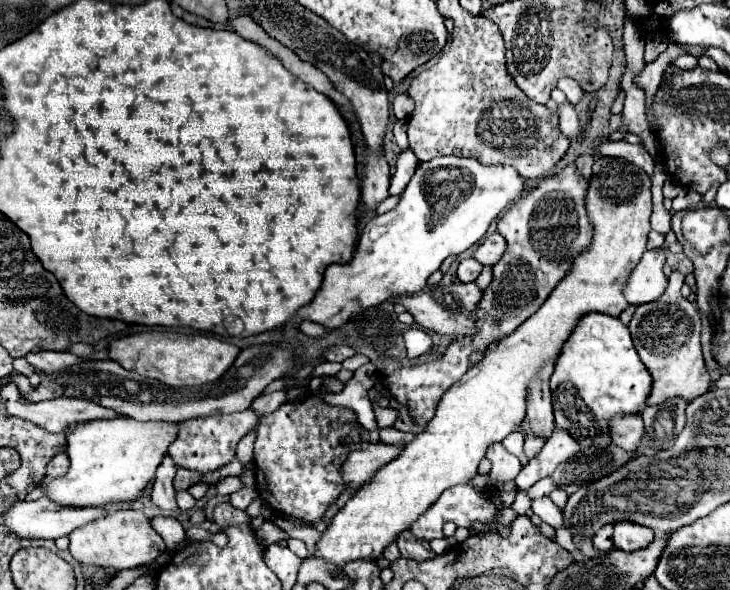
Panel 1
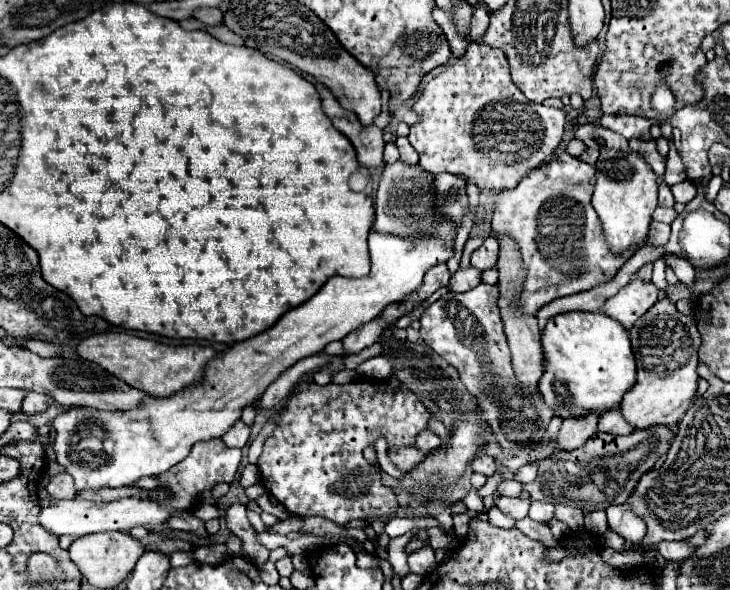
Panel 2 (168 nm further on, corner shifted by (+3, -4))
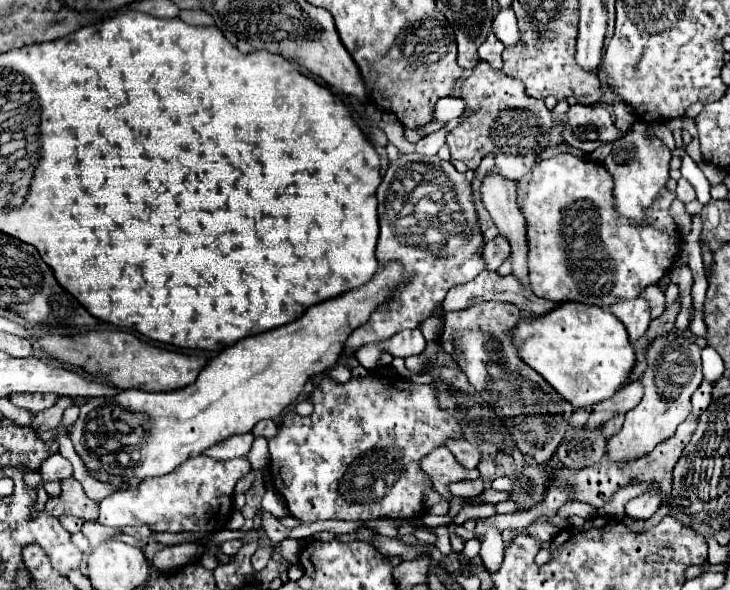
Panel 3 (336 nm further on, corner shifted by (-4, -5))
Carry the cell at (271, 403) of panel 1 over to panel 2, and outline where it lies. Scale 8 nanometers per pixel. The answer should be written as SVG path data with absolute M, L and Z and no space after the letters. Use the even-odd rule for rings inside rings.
M238 420L238 422L222 436L222 440L226 440L224 444L228 444L228 446L238 446L238 448L242 448L242 446L246 446L248 436L250 436L250 426L244 424L242 420Z

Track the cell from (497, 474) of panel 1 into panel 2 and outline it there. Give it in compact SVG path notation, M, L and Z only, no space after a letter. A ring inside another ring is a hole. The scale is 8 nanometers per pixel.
M478 454L478 456L472 460L472 470L490 476L490 474L496 470L496 460L490 458L490 456L486 456L486 454Z

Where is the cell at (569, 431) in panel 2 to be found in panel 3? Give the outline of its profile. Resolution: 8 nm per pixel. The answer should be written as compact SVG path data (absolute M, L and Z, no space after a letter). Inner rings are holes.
M633 381L633 383L625 385L623 389L619 389L619 393L615 393L615 397L595 405L585 429L595 429L601 423L609 421L611 417L615 417L619 413L627 413L631 407L635 407L641 401L641 397L643 397L641 381Z

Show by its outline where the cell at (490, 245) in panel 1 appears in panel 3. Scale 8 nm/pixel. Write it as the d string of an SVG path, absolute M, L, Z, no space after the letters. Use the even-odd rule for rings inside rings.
M497 235L495 239L487 241L483 247L483 259L487 263L487 269L495 271L509 257L509 253L511 253L511 247L509 247L509 241L505 237Z

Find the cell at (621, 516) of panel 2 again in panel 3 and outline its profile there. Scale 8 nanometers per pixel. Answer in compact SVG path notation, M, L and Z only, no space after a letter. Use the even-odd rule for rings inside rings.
M649 489L647 493L631 499L625 507L625 513L633 519L649 519L661 505L661 491L659 489Z

